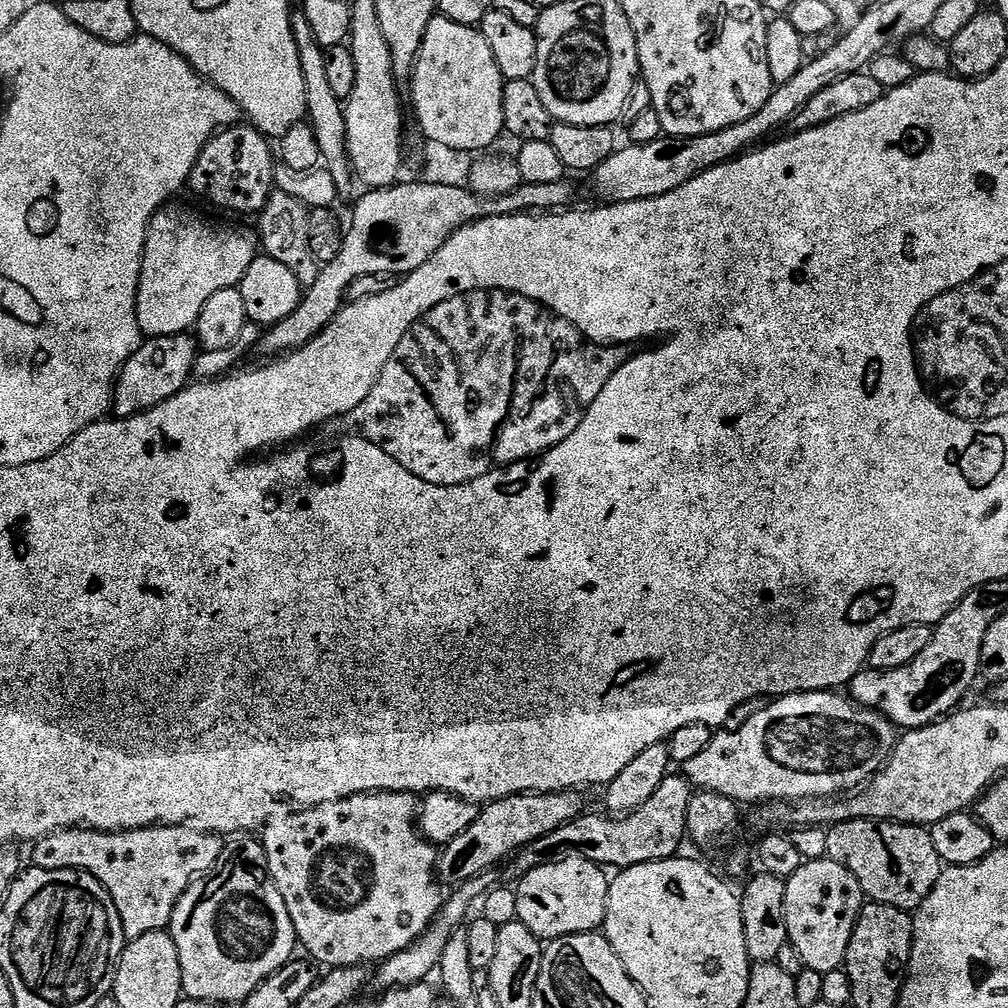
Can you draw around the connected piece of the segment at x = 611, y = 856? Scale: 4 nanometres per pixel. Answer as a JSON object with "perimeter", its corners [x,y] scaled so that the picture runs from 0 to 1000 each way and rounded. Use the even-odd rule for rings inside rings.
{"perimeter":[[[664,768],[637,800],[614,812],[608,812],[603,808],[600,808],[601,810],[576,808],[572,813],[566,813],[564,817],[560,817],[554,823],[515,842],[506,853],[509,870],[521,869],[534,859],[551,853],[561,853],[563,849],[576,849],[607,863],[628,861],[650,853],[668,852],[674,846],[671,844],[675,841],[675,832],[680,832],[681,829],[683,801],[688,785],[688,779],[684,778],[678,769]]]}

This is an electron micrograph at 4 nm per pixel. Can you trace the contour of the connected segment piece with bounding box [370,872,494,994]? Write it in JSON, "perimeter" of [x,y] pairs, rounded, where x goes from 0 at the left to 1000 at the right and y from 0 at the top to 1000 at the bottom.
{"perimeter":[[[480,865],[477,869],[471,869],[469,873],[463,873],[461,877],[455,878],[455,880],[449,884],[452,886],[450,886],[449,889],[445,888],[440,896],[437,898],[437,906],[429,912],[425,922],[423,922],[411,936],[407,938],[403,938],[403,942],[395,942],[395,946],[391,946],[386,952],[380,953],[380,955],[372,961],[374,964],[371,964],[371,967],[368,969],[368,979],[370,981],[373,979],[375,982],[374,985],[380,986],[382,984],[388,984],[391,980],[402,980],[403,978],[422,975],[422,973],[426,971],[425,967],[427,967],[428,964],[430,967],[430,965],[436,961],[437,955],[438,954],[438,945],[442,942],[448,926],[453,924],[453,922],[465,912],[466,906],[464,906],[464,904],[467,903],[468,896],[470,896],[471,893],[473,896],[473,894],[479,890],[480,886],[483,885],[485,881],[489,880],[490,873],[488,873],[488,871],[490,871],[488,865]]]}

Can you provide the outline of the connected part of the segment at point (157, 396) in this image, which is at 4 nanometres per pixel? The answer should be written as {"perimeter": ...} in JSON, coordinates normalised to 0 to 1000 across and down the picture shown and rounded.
{"perimeter":[[[187,331],[144,336],[137,348],[123,360],[113,378],[114,412],[119,415],[135,413],[176,393],[191,372],[195,350],[195,338]]]}

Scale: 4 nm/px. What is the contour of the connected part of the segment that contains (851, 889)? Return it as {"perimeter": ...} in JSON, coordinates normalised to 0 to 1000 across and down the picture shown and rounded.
{"perimeter":[[[820,851],[816,853],[800,853],[798,858],[780,874],[780,923],[782,924],[782,936],[792,942],[792,950],[800,960],[818,965],[823,962],[836,960],[839,942],[843,938],[843,931],[847,927],[847,919],[853,910],[853,902],[859,896],[859,890],[855,879],[851,879],[851,871],[843,867],[843,863],[837,857],[832,857]]]}

